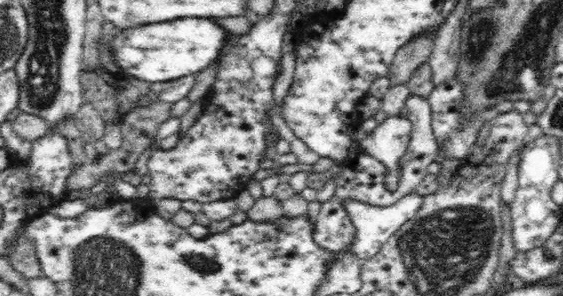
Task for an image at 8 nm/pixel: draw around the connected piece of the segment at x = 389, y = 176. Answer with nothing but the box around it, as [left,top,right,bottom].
[359,116,412,191]

